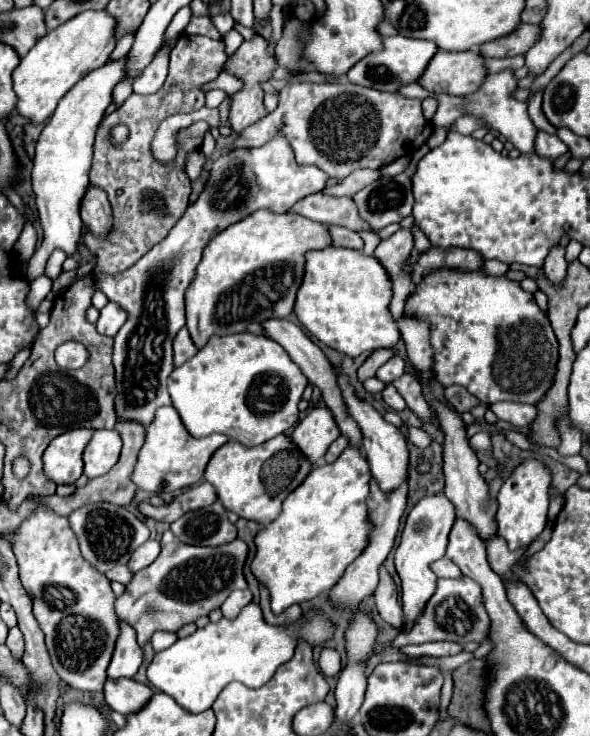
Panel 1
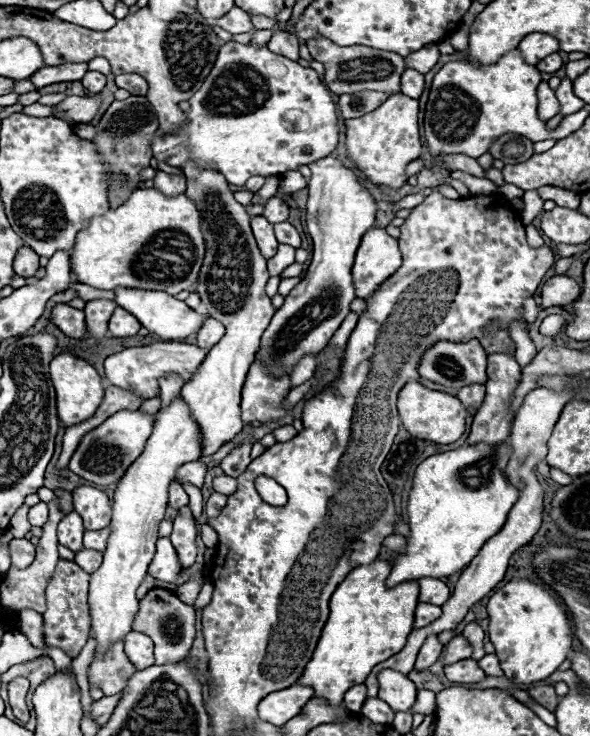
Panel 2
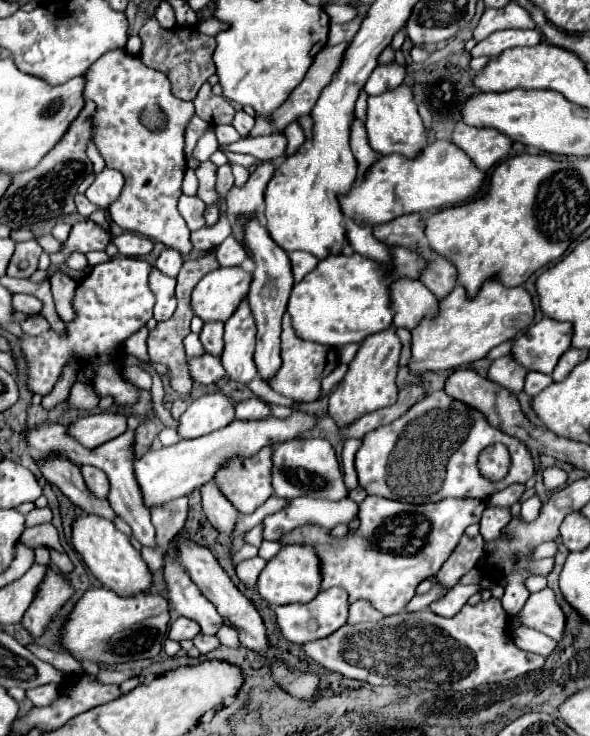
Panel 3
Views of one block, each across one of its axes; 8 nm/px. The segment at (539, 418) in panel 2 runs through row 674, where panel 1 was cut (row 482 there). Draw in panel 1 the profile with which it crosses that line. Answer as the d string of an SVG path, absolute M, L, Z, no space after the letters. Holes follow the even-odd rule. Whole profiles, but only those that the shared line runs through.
M370 480L370 494L368 494L368 522L370 522L370 532L368 532L368 544L362 550L362 554L346 568L344 576L340 578L340 582L330 590L328 600L342 608L342 610L352 610L358 602L362 602L366 596L374 594L374 588L378 584L378 568L380 564L386 560L386 556L390 554L398 528L400 528L400 518L404 514L407 506L408 498L408 480L402 486L394 491L392 496L382 494L376 480Z

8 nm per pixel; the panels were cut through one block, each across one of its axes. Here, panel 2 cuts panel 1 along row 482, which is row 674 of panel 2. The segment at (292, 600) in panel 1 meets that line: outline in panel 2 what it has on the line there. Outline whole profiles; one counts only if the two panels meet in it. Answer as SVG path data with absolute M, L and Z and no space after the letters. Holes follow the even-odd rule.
M386 560L360 566L346 576L330 598L326 628L320 634L320 642L310 664L296 684L310 686L314 696L324 698L332 706L342 704L344 690L348 690L348 686L364 684L376 664L398 654L412 632L414 610L418 604L418 582L402 582L400 586L386 588L384 582L390 570L392 566Z

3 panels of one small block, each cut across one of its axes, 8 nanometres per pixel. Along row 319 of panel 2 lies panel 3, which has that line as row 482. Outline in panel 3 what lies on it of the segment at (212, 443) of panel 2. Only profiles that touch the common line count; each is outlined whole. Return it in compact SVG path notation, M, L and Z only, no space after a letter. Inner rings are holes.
M266 446L252 458L232 458L216 472L216 486L224 492L224 496L234 504L240 514L252 514L272 496L272 452L274 446Z

